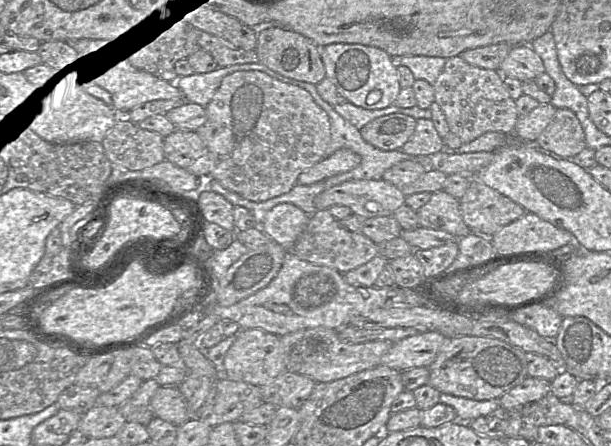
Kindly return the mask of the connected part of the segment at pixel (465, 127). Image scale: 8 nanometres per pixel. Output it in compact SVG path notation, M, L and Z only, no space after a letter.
M460 55L446 59L443 71L433 88L435 102L445 115L450 132L457 135L463 143L471 142L486 132L512 135L519 113L515 100L504 86L500 71L469 64Z

